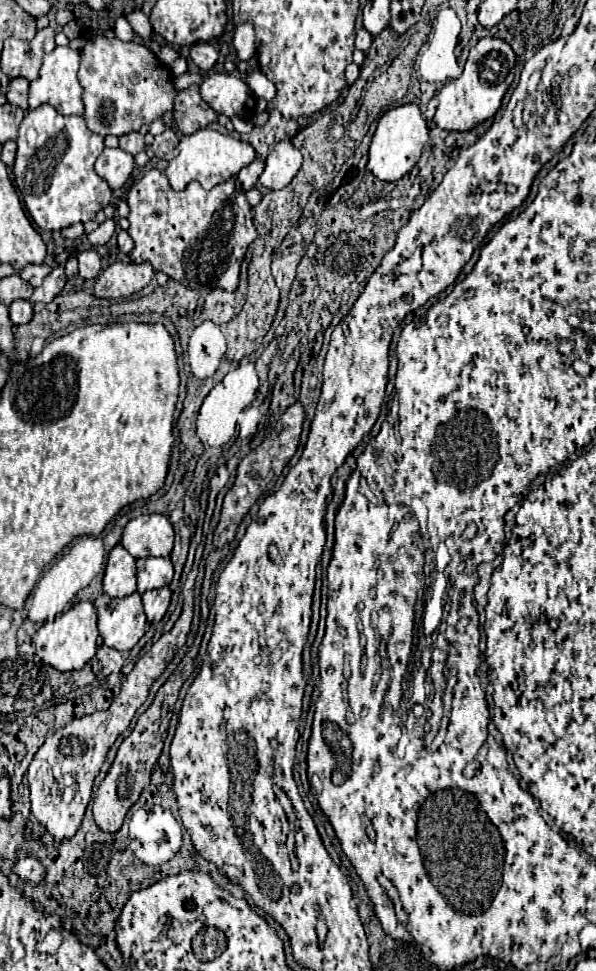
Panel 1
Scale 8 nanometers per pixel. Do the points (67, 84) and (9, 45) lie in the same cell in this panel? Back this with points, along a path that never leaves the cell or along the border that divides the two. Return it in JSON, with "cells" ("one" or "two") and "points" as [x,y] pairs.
{"cells":"two","points":[[30,81],[36,80],[39,77],[39,72],[45,54],[51,53],[56,48],[56,46]]}

